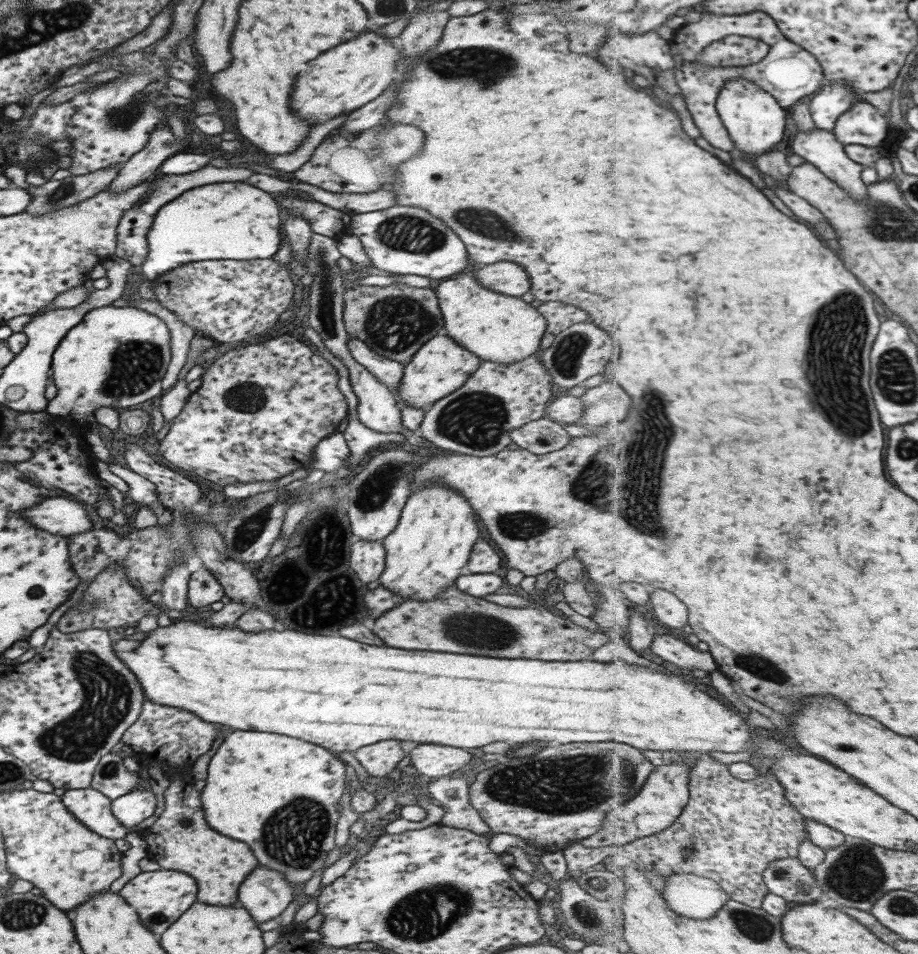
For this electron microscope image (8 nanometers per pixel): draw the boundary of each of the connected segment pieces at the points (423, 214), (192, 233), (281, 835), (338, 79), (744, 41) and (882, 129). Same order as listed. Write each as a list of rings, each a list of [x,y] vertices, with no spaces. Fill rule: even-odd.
[[[393,205],[383,210],[351,215],[349,234],[356,236],[363,246],[363,253],[367,255],[370,265],[388,274],[417,274],[434,282],[448,279],[466,270],[467,252],[459,237],[443,224],[438,218],[431,216],[422,208],[414,206]]]
[[[241,182],[205,184],[182,192],[159,207],[145,238],[147,256],[139,265],[143,278],[152,281],[182,264],[202,260],[251,261],[271,259],[279,248],[279,208],[275,200]]]
[[[235,730],[217,746],[206,772],[200,801],[205,820],[215,832],[245,842],[261,866],[281,872],[293,886],[305,883],[323,866],[327,852],[334,846],[333,833],[340,808],[337,802],[343,794],[343,782],[350,775],[336,753],[281,734]]]
[[[369,29],[365,30],[365,34],[357,35],[353,40],[339,44],[323,54],[319,54],[319,58],[313,60],[313,66],[303,72],[301,78],[301,86],[299,86],[299,94],[291,94],[291,111],[295,111],[295,115],[299,115],[301,119],[310,121],[312,124],[323,124],[327,120],[331,120],[339,115],[348,115],[353,110],[358,110],[364,104],[371,102],[377,98],[391,83],[401,79],[399,72],[399,49],[395,47],[396,39],[387,39],[385,36],[377,35]]]
[[[731,36],[723,38],[709,46],[701,56],[698,63],[701,66],[749,66],[761,62],[771,51],[771,46],[757,40],[757,38],[743,38]]]
[[[859,99],[849,112],[839,118],[833,131],[844,145],[881,147],[888,140],[890,126],[889,120],[873,104]]]

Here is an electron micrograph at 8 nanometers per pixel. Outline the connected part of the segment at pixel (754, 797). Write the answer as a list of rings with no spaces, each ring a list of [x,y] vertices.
[[[643,750],[643,756],[655,766],[669,765],[673,760],[690,760],[690,801],[675,824],[661,833],[637,839],[623,845],[624,861],[637,863],[644,868],[655,868],[666,877],[672,873],[686,872],[714,880],[721,885],[731,899],[747,903],[755,908],[762,908],[770,887],[765,882],[764,873],[773,861],[795,858],[800,846],[810,834],[807,818],[789,803],[786,787],[781,786],[770,774],[760,775],[755,780],[739,780],[731,774],[729,765],[722,764],[708,753],[659,752]]]

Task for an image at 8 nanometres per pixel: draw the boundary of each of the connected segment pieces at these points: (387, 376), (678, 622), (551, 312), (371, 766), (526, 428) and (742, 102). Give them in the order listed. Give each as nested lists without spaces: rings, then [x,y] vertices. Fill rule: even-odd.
[[[348,338],[348,351],[355,362],[364,366],[381,384],[384,384],[395,394],[400,385],[404,366],[375,354],[363,342],[355,338]]]
[[[651,590],[655,594],[653,594],[653,598],[650,594],[645,607],[655,620],[663,622],[663,626],[683,628],[689,624],[689,610],[681,600],[677,600],[677,596],[669,594],[667,591]]]
[[[545,301],[536,307],[536,311],[543,315],[546,327],[540,340],[540,348],[546,349],[555,335],[568,326],[587,321],[587,313],[576,306],[563,303]]]
[[[385,740],[374,744],[363,746],[355,750],[352,755],[357,762],[366,769],[368,777],[390,775],[395,769],[397,762],[403,758],[399,741]]]
[[[543,417],[510,430],[508,435],[513,444],[531,454],[545,454],[559,450],[567,446],[571,440],[562,424]]]
[[[741,77],[726,82],[718,94],[716,108],[717,115],[730,132],[736,148],[745,153],[753,163],[762,154],[773,151],[775,144],[779,144],[785,136],[787,112],[782,107],[782,103],[774,94],[767,92],[752,80]]]

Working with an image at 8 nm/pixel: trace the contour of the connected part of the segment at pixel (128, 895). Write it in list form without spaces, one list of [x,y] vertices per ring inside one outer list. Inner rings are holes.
[[[161,868],[151,872],[141,871],[131,878],[119,892],[119,896],[138,914],[139,922],[147,930],[151,930],[157,938],[173,920],[179,918],[179,914],[183,914],[195,902],[195,894],[197,894],[195,880],[188,874]]]

